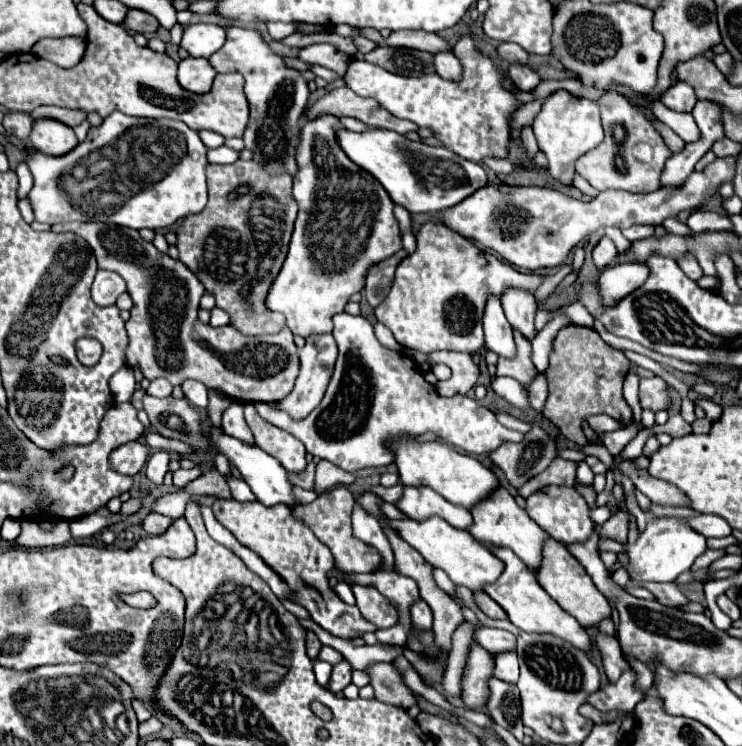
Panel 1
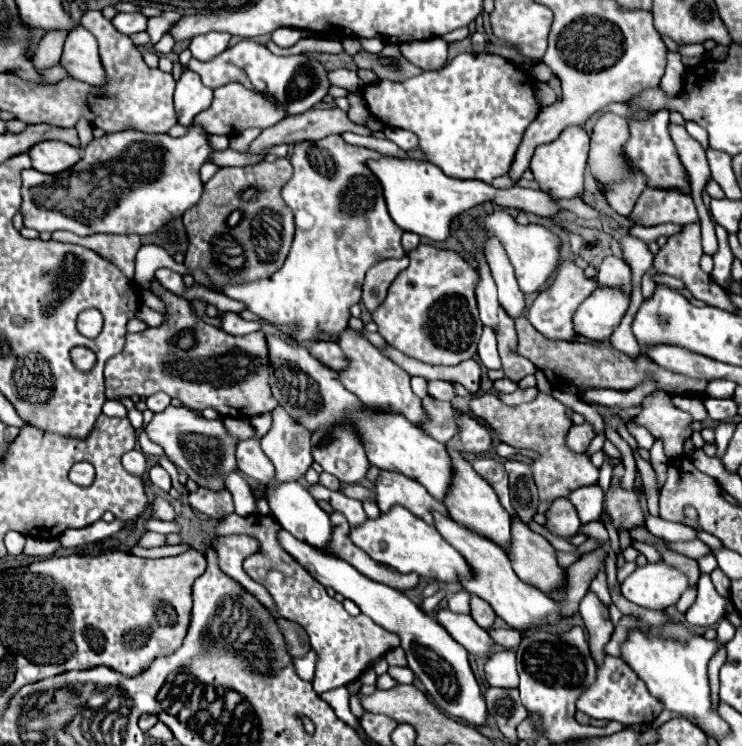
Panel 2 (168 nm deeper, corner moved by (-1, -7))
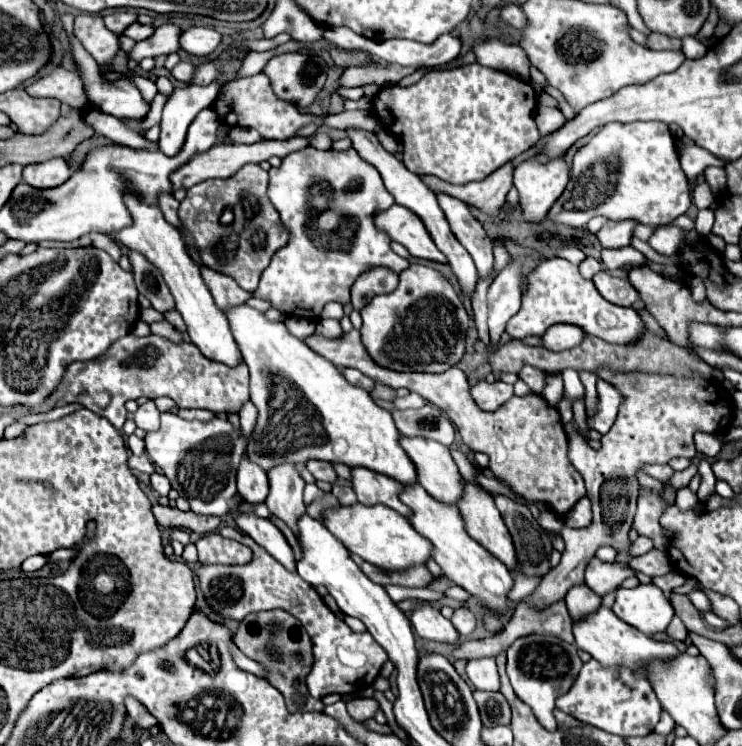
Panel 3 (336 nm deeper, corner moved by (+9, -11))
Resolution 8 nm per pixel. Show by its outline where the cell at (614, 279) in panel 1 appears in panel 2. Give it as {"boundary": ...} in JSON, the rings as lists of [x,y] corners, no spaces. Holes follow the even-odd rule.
{"boundary":[[[598,287],[576,311],[572,323],[576,335],[586,339],[604,341],[608,339],[614,329],[620,325],[630,297],[618,289]]]}

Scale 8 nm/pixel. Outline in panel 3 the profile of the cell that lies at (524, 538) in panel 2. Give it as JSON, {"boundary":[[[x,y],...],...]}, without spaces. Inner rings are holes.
{"boundary":[[[466,483],[466,495],[462,497],[462,503],[458,503],[458,509],[466,519],[470,537],[482,543],[482,547],[490,551],[496,559],[500,559],[506,569],[510,569],[512,573],[518,571],[514,541],[502,521],[500,511],[494,505],[492,495],[472,483]]]}

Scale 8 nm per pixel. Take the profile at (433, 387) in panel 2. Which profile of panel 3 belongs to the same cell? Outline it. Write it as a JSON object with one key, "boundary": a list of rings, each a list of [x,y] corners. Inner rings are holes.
{"boundary":[[[408,393],[406,397],[396,397],[394,399],[394,405],[398,407],[398,409],[420,409],[420,407],[424,407],[428,401],[422,397],[422,395],[418,395],[418,393]]]}

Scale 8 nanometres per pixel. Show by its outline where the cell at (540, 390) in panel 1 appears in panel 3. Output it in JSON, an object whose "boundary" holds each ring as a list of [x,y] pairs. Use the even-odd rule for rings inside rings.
{"boundary":[[[480,381],[478,385],[474,385],[472,389],[472,397],[476,401],[476,405],[484,411],[496,411],[498,407],[502,407],[510,397],[514,397],[514,389],[512,385],[504,383],[504,381],[494,381],[494,383],[486,383]]]}

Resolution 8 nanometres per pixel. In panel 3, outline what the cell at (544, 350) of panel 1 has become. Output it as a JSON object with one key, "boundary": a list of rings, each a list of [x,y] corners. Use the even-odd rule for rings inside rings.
{"boundary":[[[554,257],[542,261],[526,279],[526,291],[522,295],[520,311],[508,321],[506,333],[514,339],[524,339],[530,335],[544,335],[554,323],[570,323],[582,327],[588,335],[596,335],[608,343],[632,345],[644,339],[642,319],[632,307],[614,307],[608,303],[592,281],[584,279],[576,265],[566,259]]]}

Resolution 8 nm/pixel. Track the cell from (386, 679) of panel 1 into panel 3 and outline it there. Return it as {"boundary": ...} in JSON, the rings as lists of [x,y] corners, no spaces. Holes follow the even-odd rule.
{"boundary":[[[354,697],[354,699],[346,701],[346,707],[354,721],[366,721],[380,711],[380,703],[372,697]]]}

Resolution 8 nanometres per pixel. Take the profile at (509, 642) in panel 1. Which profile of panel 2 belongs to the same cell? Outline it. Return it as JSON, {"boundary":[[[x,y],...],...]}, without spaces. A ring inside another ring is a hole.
{"boundary":[[[440,607],[436,611],[436,621],[472,655],[488,655],[494,645],[488,631],[478,627],[470,615],[458,615]]]}

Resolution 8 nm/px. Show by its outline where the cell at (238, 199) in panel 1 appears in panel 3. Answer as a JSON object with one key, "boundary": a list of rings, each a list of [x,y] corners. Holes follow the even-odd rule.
{"boundary":[[[244,165],[236,175],[228,179],[210,179],[188,189],[186,199],[180,203],[178,217],[184,229],[192,235],[196,251],[202,259],[202,265],[210,267],[212,271],[230,275],[236,283],[258,283],[262,271],[270,265],[272,255],[280,247],[284,247],[288,239],[286,229],[280,223],[278,211],[274,209],[274,205],[266,195],[266,189],[268,189],[268,171],[264,171],[260,165]],[[226,209],[230,209],[234,217],[222,217]]]}

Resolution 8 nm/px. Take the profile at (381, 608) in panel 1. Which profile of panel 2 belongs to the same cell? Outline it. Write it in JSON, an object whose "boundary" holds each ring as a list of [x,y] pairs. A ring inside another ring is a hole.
{"boundary":[[[280,529],[278,543],[284,545],[284,551],[288,551],[318,583],[322,583],[324,587],[332,587],[336,593],[348,597],[350,601],[354,601],[360,607],[360,611],[364,615],[372,617],[374,623],[400,635],[402,649],[406,651],[408,667],[424,683],[426,693],[430,695],[434,705],[438,705],[438,709],[444,715],[464,719],[472,727],[486,725],[486,717],[488,717],[486,703],[484,703],[480,685],[468,665],[468,653],[460,643],[456,643],[448,635],[448,631],[444,631],[444,627],[434,623],[434,619],[430,619],[426,613],[422,613],[400,591],[368,579],[366,575],[362,575],[360,571],[356,571],[354,567],[350,567],[346,561],[342,561],[338,557],[334,559],[332,555],[316,551],[314,547],[310,547],[304,541],[292,539],[292,535],[288,535],[288,531],[284,531],[284,529]]]}

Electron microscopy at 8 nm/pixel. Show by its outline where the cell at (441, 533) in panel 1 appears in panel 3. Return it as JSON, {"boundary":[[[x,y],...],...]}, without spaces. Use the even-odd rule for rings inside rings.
{"boundary":[[[362,503],[350,507],[340,505],[338,509],[324,513],[324,525],[338,541],[344,543],[344,547],[350,553],[360,555],[364,561],[384,571],[404,571],[416,565],[428,565],[428,561],[432,559],[434,545],[426,537],[418,535],[418,531],[406,517],[402,517],[400,513],[396,513],[386,505],[374,505],[374,507]]]}

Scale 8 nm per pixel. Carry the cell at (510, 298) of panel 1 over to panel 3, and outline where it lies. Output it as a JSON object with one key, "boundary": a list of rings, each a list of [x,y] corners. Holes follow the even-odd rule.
{"boundary":[[[438,193],[438,203],[446,213],[452,233],[464,245],[464,249],[472,255],[478,273],[484,279],[488,279],[494,271],[494,253],[492,253],[492,239],[486,235],[482,223],[472,217],[470,207],[464,201]]]}

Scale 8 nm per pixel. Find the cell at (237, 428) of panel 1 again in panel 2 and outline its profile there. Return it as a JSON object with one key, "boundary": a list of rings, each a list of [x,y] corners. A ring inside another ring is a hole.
{"boundary":[[[256,437],[240,441],[236,449],[236,459],[238,459],[238,469],[248,475],[250,479],[268,485],[274,477],[274,465],[272,461],[260,451],[260,441]]]}

